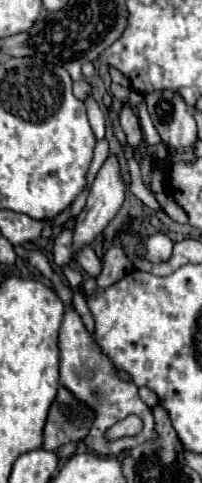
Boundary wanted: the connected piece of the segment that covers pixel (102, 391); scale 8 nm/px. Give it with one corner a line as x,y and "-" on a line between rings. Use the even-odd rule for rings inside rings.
66,309
62,329
60,329
60,383
66,389
70,389
80,401
88,403
88,407
92,407
96,411
94,425
90,429
90,435
86,437
86,445
94,453
98,453
98,455
118,455
126,447
136,447
136,445
156,437
152,409
138,397
138,387
132,381
126,383
126,381
122,381
114,375
112,361
92,341
90,333
82,325
80,315
74,309
-
128,415
138,415
144,423
144,429
134,437
122,437
122,439
116,439
116,441
106,439
104,433
108,431
108,427
126,419

